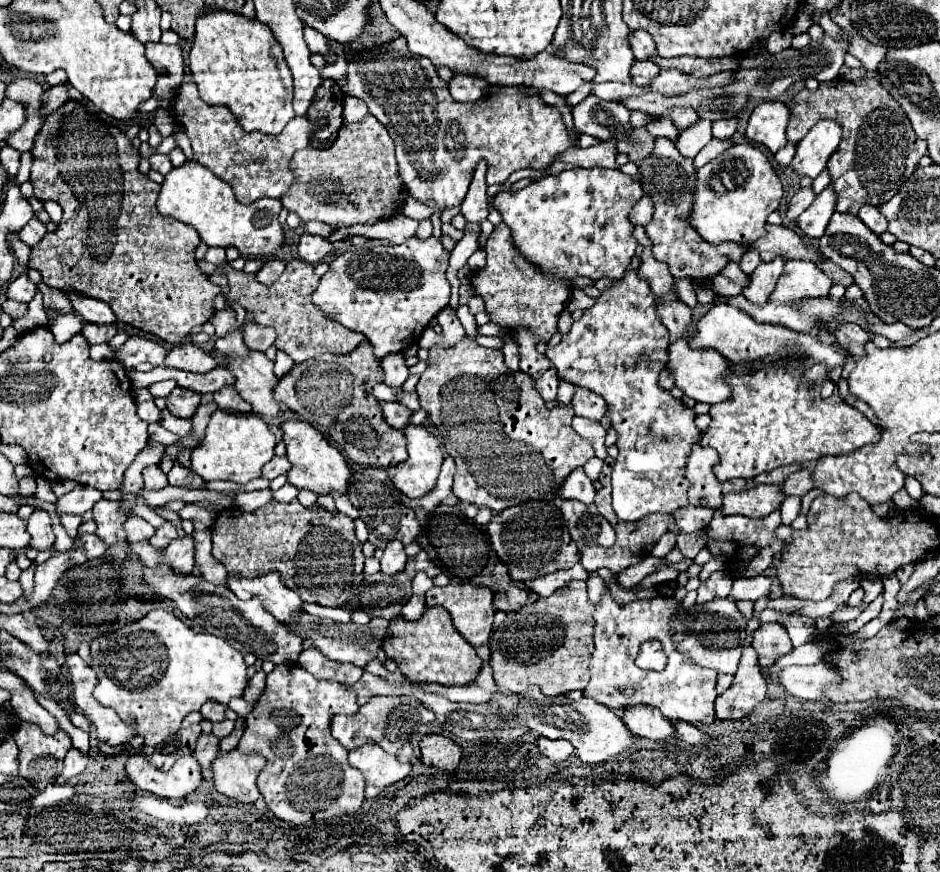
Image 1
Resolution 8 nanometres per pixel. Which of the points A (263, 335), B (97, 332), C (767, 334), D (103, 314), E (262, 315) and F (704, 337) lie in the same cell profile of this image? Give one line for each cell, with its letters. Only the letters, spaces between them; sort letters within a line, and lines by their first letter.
A
B
C F
D
E

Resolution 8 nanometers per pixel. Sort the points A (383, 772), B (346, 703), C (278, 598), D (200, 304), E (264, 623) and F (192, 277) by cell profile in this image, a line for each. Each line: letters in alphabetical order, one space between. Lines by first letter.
A
B
C
D F
E

